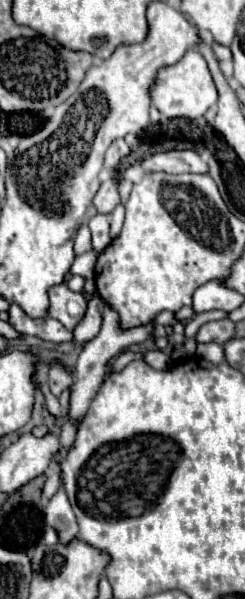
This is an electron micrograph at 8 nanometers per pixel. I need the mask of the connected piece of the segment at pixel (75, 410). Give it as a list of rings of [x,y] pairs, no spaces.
[[[110,306],[104,308],[102,318],[104,318],[104,320],[102,320],[100,334],[98,334],[94,340],[90,340],[90,342],[84,344],[84,348],[82,348],[82,352],[80,352],[80,356],[78,356],[78,362],[76,362],[74,384],[72,384],[72,388],[70,388],[70,412],[68,412],[68,420],[66,420],[64,426],[62,426],[62,432],[60,432],[60,444],[62,444],[62,448],[60,448],[60,460],[64,460],[64,456],[72,450],[74,436],[76,436],[76,432],[78,432],[78,426],[80,426],[82,418],[86,416],[86,412],[88,412],[88,408],[90,408],[90,402],[94,400],[94,396],[96,396],[96,392],[98,392],[98,388],[100,388],[100,384],[102,384],[102,380],[104,380],[104,376],[106,376],[106,372],[108,372],[108,362],[110,362],[110,358],[114,358],[120,350],[128,348],[130,344],[138,344],[138,342],[148,340],[150,334],[152,334],[152,324],[138,326],[138,328],[132,328],[132,330],[124,330],[124,328],[120,326],[120,322],[118,322],[118,314],[116,314]]]

